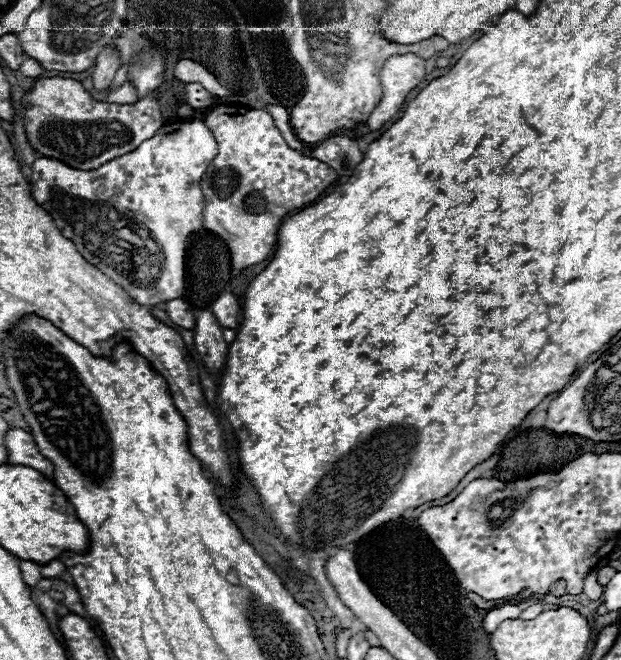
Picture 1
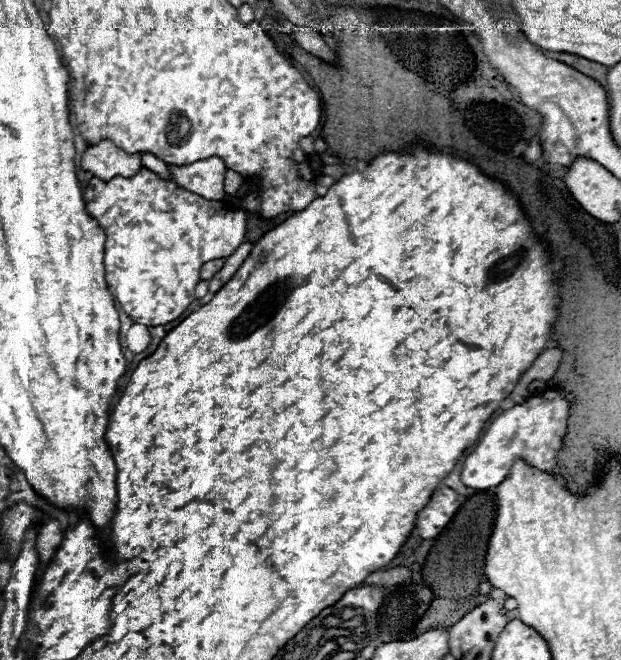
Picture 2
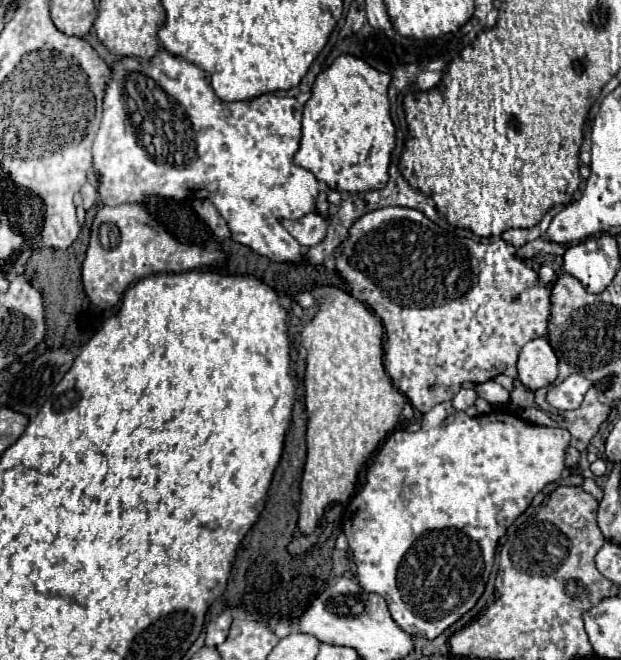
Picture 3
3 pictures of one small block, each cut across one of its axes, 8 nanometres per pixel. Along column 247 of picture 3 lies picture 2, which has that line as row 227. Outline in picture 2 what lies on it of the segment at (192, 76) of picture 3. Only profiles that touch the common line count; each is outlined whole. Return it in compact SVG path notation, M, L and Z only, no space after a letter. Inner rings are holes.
M146 168L132 178L116 176L108 182L92 178L84 190L86 210L106 234L108 288L122 310L144 326L176 320L194 302L200 268L210 260L228 258L244 242L246 214L242 210L204 200Z

